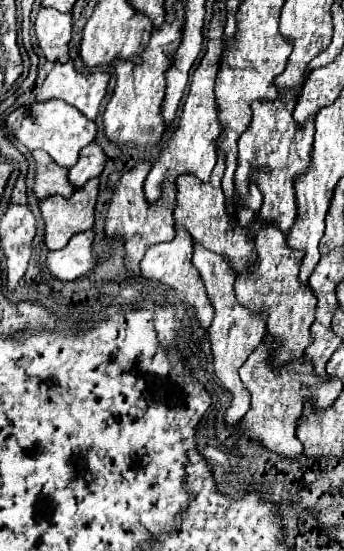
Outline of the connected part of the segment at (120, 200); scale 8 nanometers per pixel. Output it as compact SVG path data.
M141 163L135 169L127 171L121 181L115 187L115 195L113 201L109 205L107 211L107 225L105 225L105 235L109 239L121 237L125 243L125 267L127 273L131 275L139 275L139 263L145 255L145 251L157 243L165 243L165 241L173 241L175 239L175 223L173 223L173 209L175 209L175 185L173 183L165 183L165 193L161 195L161 199L149 207L149 203L145 203L145 195L143 195L143 181L149 173L151 165L149 163Z

